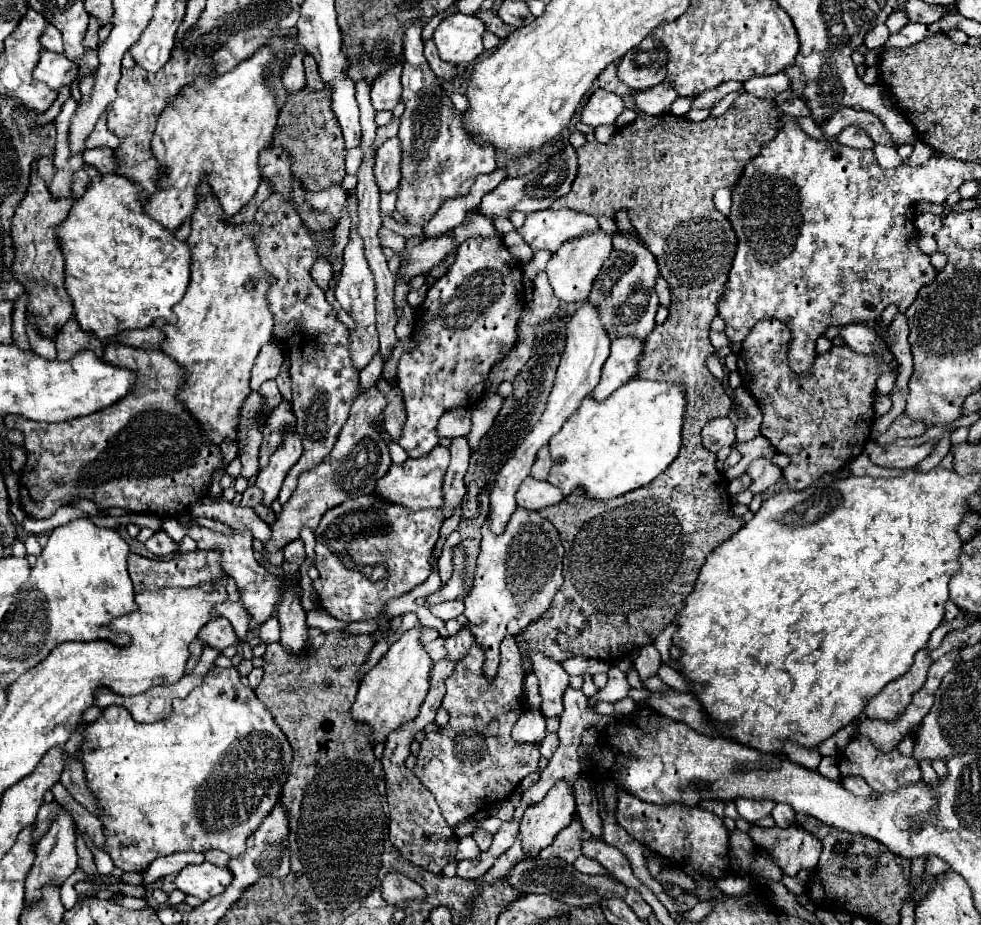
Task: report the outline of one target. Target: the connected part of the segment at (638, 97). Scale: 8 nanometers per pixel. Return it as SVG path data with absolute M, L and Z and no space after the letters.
M666 82L650 88L650 90L642 90L642 92L634 92L634 104L640 112L644 114L652 114L652 116L668 114L670 112L670 104L674 102L678 94L674 92L674 88L670 88Z

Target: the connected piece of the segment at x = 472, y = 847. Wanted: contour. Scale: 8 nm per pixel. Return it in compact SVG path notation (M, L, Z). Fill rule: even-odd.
M472 836L458 840L458 860L478 860L480 854L482 852Z

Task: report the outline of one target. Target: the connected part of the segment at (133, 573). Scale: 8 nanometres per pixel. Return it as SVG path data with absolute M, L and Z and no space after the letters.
M218 548L184 552L184 554L180 554L178 560L168 560L168 562L130 554L128 556L128 574L134 582L136 592L156 592L160 588L192 588L192 586L198 586L198 582L202 582L202 580L222 578L226 574L220 566L220 558L222 558L222 552Z

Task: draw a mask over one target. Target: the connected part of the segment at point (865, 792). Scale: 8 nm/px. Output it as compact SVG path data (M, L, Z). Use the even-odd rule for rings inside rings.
M846 776L842 778L842 786L854 792L856 796L876 796L876 792L870 790L870 786L866 784L866 780L862 780L862 776Z

